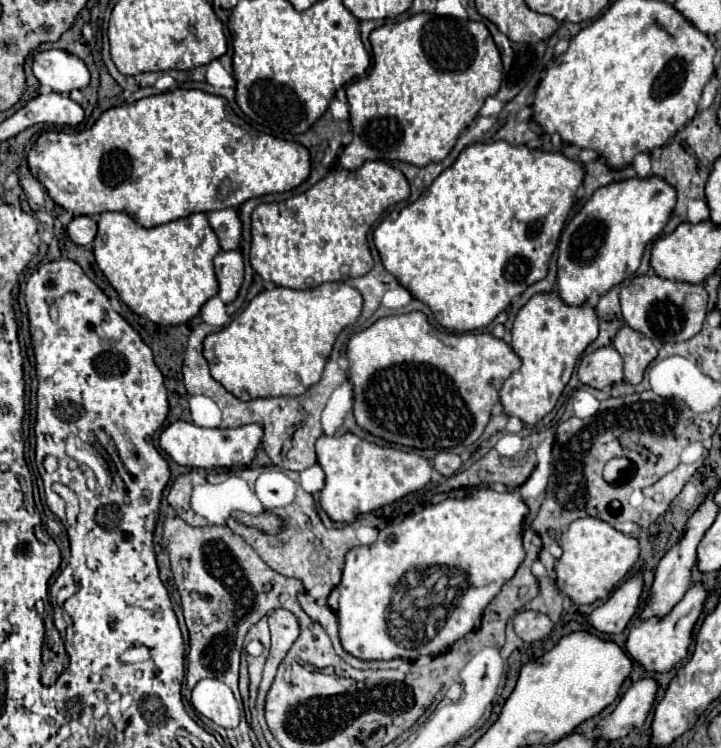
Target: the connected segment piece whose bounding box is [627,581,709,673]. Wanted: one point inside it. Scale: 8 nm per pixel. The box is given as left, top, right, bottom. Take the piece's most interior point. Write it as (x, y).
(658, 643)

